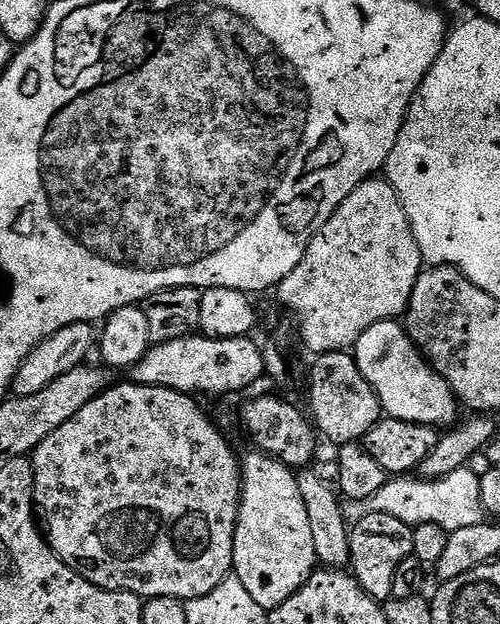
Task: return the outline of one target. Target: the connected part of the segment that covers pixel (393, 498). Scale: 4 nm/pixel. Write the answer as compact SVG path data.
M473 468L456 470L451 476L422 480L417 476L397 476L385 483L383 489L371 500L371 510L374 514L386 514L403 520L407 525L416 527L419 525L439 525L446 531L459 528L471 528L471 524L479 524L483 521L483 511L479 500L479 474Z

